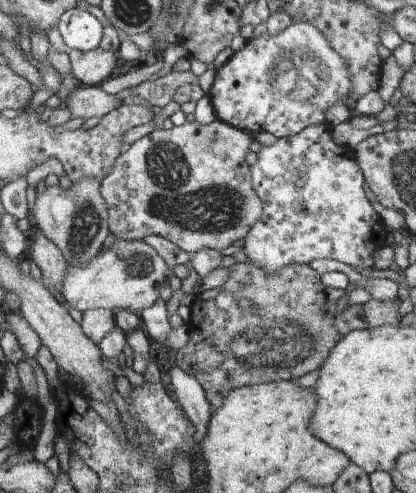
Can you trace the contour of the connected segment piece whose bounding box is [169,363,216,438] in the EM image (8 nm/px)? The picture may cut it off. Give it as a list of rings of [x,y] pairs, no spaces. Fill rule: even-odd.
[[[173,363],[169,367],[169,374],[174,394],[176,394],[182,410],[194,424],[194,428],[198,428],[200,437],[206,436],[216,409],[210,404],[210,399],[206,398],[204,387],[196,378],[192,378],[190,374],[186,374]]]

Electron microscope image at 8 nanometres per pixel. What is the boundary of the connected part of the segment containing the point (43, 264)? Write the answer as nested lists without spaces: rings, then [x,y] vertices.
[[[33,227],[29,245],[32,247],[30,257],[41,270],[41,281],[46,285],[50,294],[62,294],[62,284],[66,278],[68,265],[65,256],[58,250],[58,246],[48,240],[40,230]]]

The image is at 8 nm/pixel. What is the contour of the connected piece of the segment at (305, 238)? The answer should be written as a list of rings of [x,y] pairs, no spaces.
[[[316,124],[316,126],[308,126],[304,128],[302,132],[296,134],[296,136],[289,136],[288,138],[278,137],[278,142],[272,144],[272,146],[263,146],[260,148],[260,152],[257,153],[256,162],[252,164],[254,172],[254,190],[257,191],[258,196],[262,198],[262,202],[265,202],[265,213],[262,214],[260,220],[254,224],[250,232],[246,234],[246,238],[242,240],[244,242],[244,252],[254,264],[260,264],[264,270],[269,273],[278,272],[283,270],[290,264],[310,264],[314,260],[330,259],[344,263],[352,268],[372,268],[374,260],[372,260],[372,254],[385,244],[385,237],[388,231],[381,220],[381,216],[372,208],[370,200],[366,197],[366,190],[364,190],[365,178],[356,162],[354,152],[348,146],[340,146],[332,140],[332,133],[330,131],[330,125],[328,124]]]

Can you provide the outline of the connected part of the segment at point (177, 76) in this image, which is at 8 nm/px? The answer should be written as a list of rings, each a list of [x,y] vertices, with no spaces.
[[[170,71],[155,80],[147,80],[135,86],[134,94],[147,100],[152,106],[165,107],[173,100],[174,94],[181,86],[186,84],[199,84],[199,76],[191,71]]]

